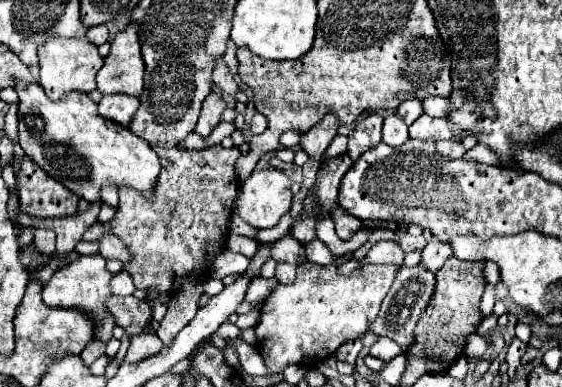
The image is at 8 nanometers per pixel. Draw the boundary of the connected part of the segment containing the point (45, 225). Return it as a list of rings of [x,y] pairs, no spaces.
[[[92,203],[88,211],[78,213],[74,217],[62,217],[62,219],[34,219],[20,209],[16,209],[16,221],[22,227],[36,227],[36,229],[52,229],[56,231],[56,259],[62,263],[68,253],[74,251],[76,243],[82,239],[82,233],[96,221],[100,211],[100,203]]]

